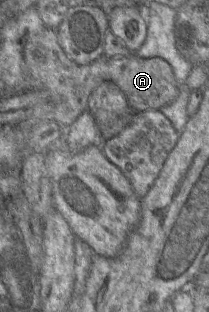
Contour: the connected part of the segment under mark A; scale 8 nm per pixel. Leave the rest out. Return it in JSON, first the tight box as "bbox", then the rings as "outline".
{"bbox":[16,27,180,128],"outline":[[[49,27],[26,41],[23,48],[23,79],[24,91],[49,91],[54,95],[54,100],[48,104],[38,104],[25,120],[16,124],[19,128],[30,128],[40,121],[55,121],[70,126],[87,110],[93,90],[105,81],[111,81],[121,89],[132,112],[159,110],[172,103],[180,93],[180,84],[164,59],[141,58],[135,54],[123,57],[103,55],[90,64],[80,65],[65,54],[56,30]]]}

